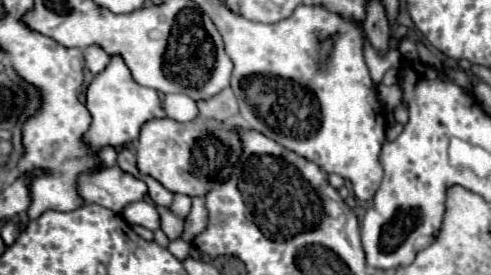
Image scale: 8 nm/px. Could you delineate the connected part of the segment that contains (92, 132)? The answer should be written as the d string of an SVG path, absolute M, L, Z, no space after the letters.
M112 58L110 64L104 68L104 72L94 76L94 80L86 90L86 108L92 116L92 124L88 132L82 136L82 142L92 154L98 154L106 146L124 148L132 144L138 138L140 126L146 120L166 116L158 92L136 84L122 58Z

